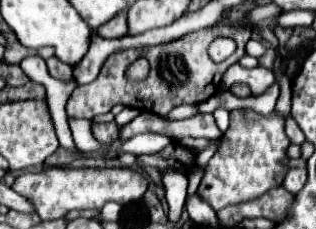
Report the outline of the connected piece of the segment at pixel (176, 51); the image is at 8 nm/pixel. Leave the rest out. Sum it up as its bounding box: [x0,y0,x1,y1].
[67,23,251,119]

